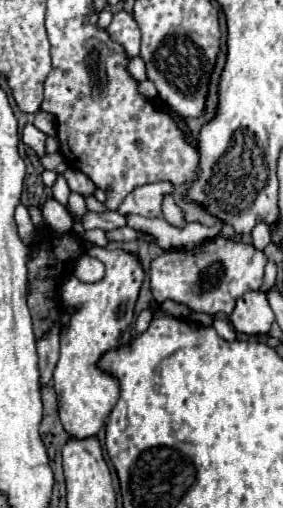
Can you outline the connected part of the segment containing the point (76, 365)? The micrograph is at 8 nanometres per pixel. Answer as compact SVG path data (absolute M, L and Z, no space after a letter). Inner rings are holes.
M92 246L86 252L104 262L106 276L94 284L84 284L76 276L70 276L64 282L64 288L60 288L60 300L64 300L66 308L74 306L76 314L70 316L70 322L60 332L60 360L52 378L52 386L58 394L60 422L70 438L78 440L96 436L118 400L116 378L104 374L96 362L106 350L118 346L120 334L130 326L134 304L144 280L142 266L132 254L100 246Z

